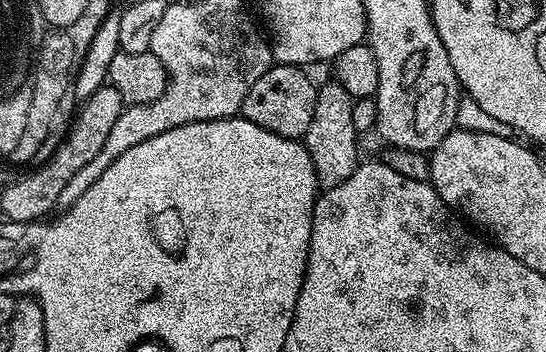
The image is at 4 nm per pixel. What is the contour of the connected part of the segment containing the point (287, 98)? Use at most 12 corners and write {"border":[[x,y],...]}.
{"border":[[272,65],[242,117],[302,139],[317,93],[306,69]]}

